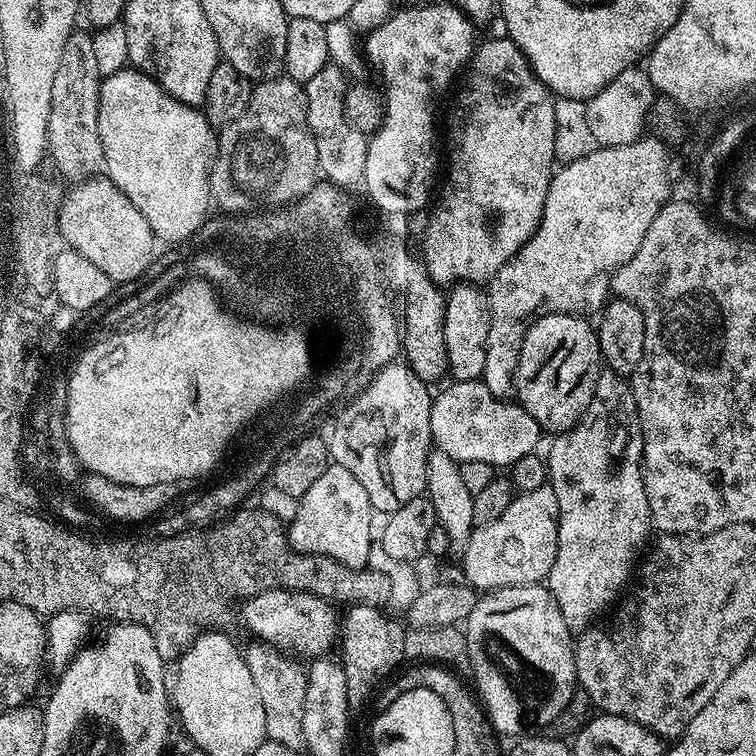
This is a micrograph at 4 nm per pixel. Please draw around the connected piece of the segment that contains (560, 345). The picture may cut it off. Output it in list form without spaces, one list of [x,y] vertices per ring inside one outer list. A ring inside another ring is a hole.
[[[549,312],[534,320],[524,336],[516,368],[518,404],[529,412],[545,433],[569,432],[590,406],[602,371],[600,338],[585,317],[570,312]]]

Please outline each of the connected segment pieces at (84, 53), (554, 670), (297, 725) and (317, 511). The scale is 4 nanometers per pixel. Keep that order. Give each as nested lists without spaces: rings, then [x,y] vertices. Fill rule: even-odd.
[[[73,31],[64,47],[58,78],[54,80],[48,123],[48,152],[54,158],[62,156],[60,174],[72,182],[95,177],[104,168],[104,147],[98,128],[102,77],[98,70],[98,58],[94,58],[93,37],[80,31]]]
[[[515,584],[509,588],[498,588],[481,595],[476,601],[474,610],[467,618],[466,639],[470,662],[472,663],[472,676],[474,677],[474,681],[476,680],[474,688],[488,713],[488,719],[491,720],[493,729],[497,733],[520,732],[523,728],[534,727],[535,724],[547,725],[551,717],[557,716],[571,702],[574,693],[577,691],[578,681],[576,678],[574,635],[567,629],[566,622],[562,618],[562,612],[559,610],[555,598],[547,587],[540,584]]]
[[[252,642],[242,655],[258,686],[258,698],[262,698],[262,710],[266,710],[267,739],[274,744],[281,744],[298,754],[308,747],[306,734],[302,730],[302,714],[306,710],[306,686],[308,673],[293,657],[283,653],[279,648],[265,642]],[[299,666],[301,668],[299,668]]]
[[[330,466],[310,486],[310,490],[299,501],[304,507],[304,520],[296,528],[296,540],[304,540],[304,553],[309,556],[329,556],[341,560],[351,568],[363,568],[374,547],[372,541],[372,516],[374,509],[362,482],[350,474],[350,470]]]

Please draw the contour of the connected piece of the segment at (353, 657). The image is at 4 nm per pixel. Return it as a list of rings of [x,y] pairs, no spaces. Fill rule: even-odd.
[[[354,604],[347,609],[348,614],[342,618],[342,641],[344,650],[342,663],[346,674],[349,705],[356,706],[368,696],[368,691],[383,676],[388,676],[400,663],[405,663],[403,623],[395,624],[390,617],[375,604]]]

